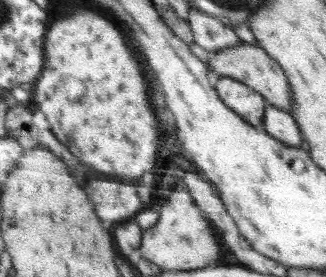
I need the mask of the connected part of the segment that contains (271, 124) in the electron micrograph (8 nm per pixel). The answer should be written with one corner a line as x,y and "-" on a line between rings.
269,106
264,118
264,126
269,135
280,139
282,143
286,143
288,146
298,148
303,142
302,128
288,111

